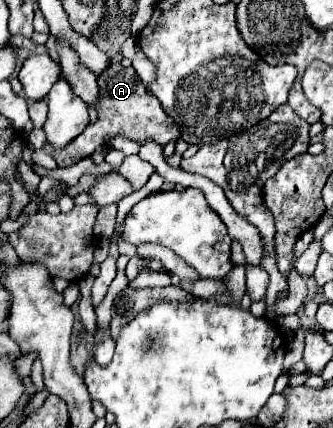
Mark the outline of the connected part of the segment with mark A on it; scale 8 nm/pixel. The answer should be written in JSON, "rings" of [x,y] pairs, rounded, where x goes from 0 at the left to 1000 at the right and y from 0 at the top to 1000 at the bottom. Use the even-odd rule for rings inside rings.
{"rings":[[[333,143],[327,157],[291,180],[291,199],[297,199],[297,241],[285,245],[291,285],[267,290],[231,325],[219,325],[183,353],[159,353],[135,334],[135,353],[165,367],[171,390],[225,386],[231,376],[267,367],[297,343],[315,343],[315,329],[351,315],[381,320],[417,339],[429,339],[435,329],[465,329],[483,343],[538,325],[538,301],[526,297],[526,287],[514,287],[514,273],[495,269],[483,241],[441,213],[441,203],[429,203],[429,189],[405,175],[399,157],[369,157],[357,143]]]}

